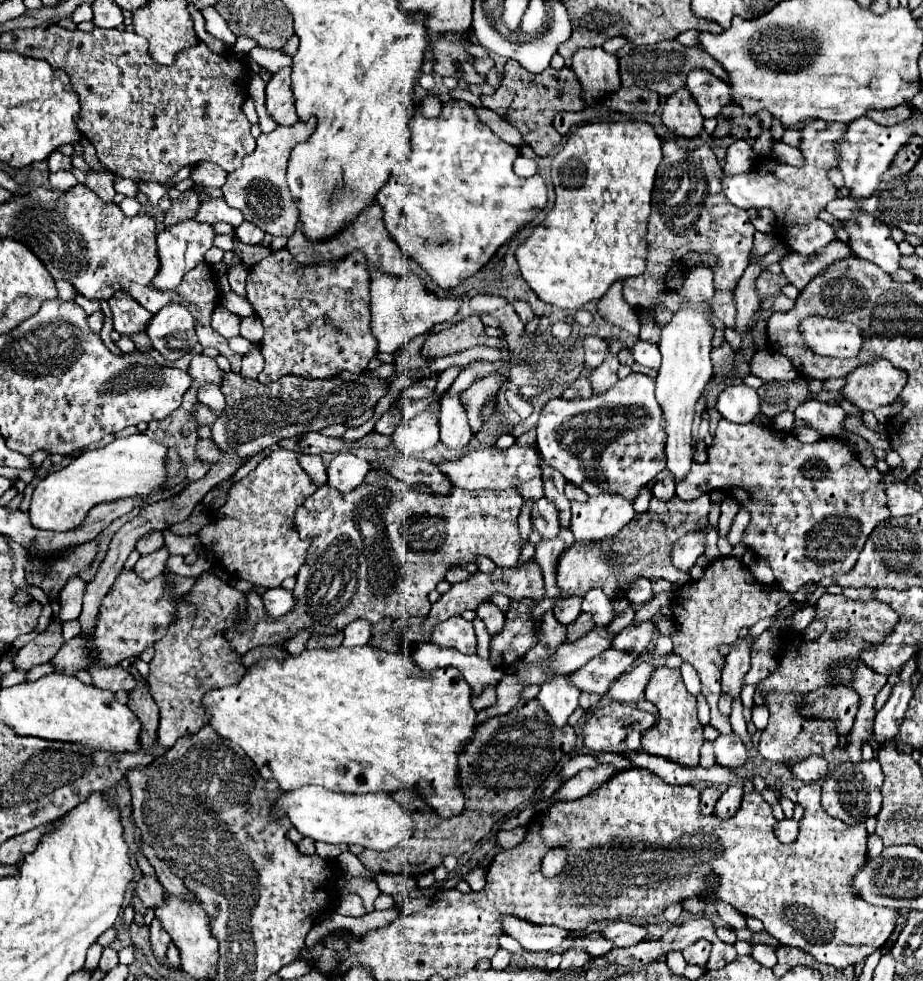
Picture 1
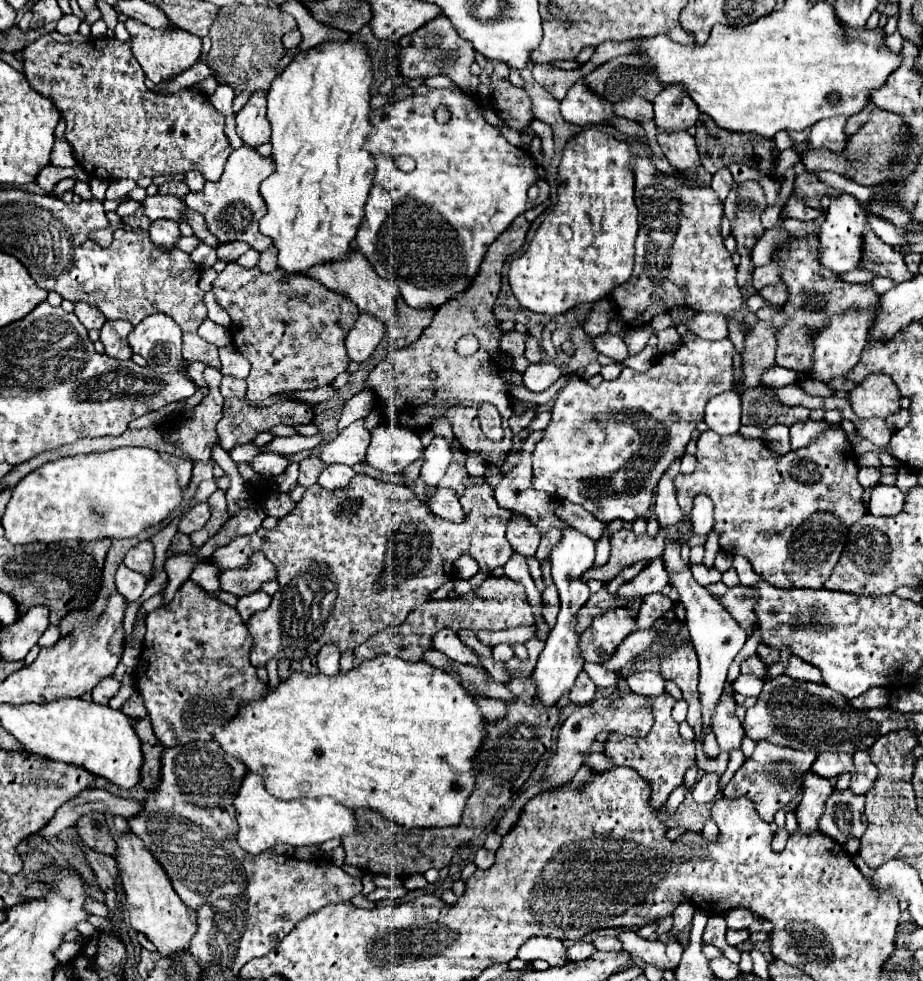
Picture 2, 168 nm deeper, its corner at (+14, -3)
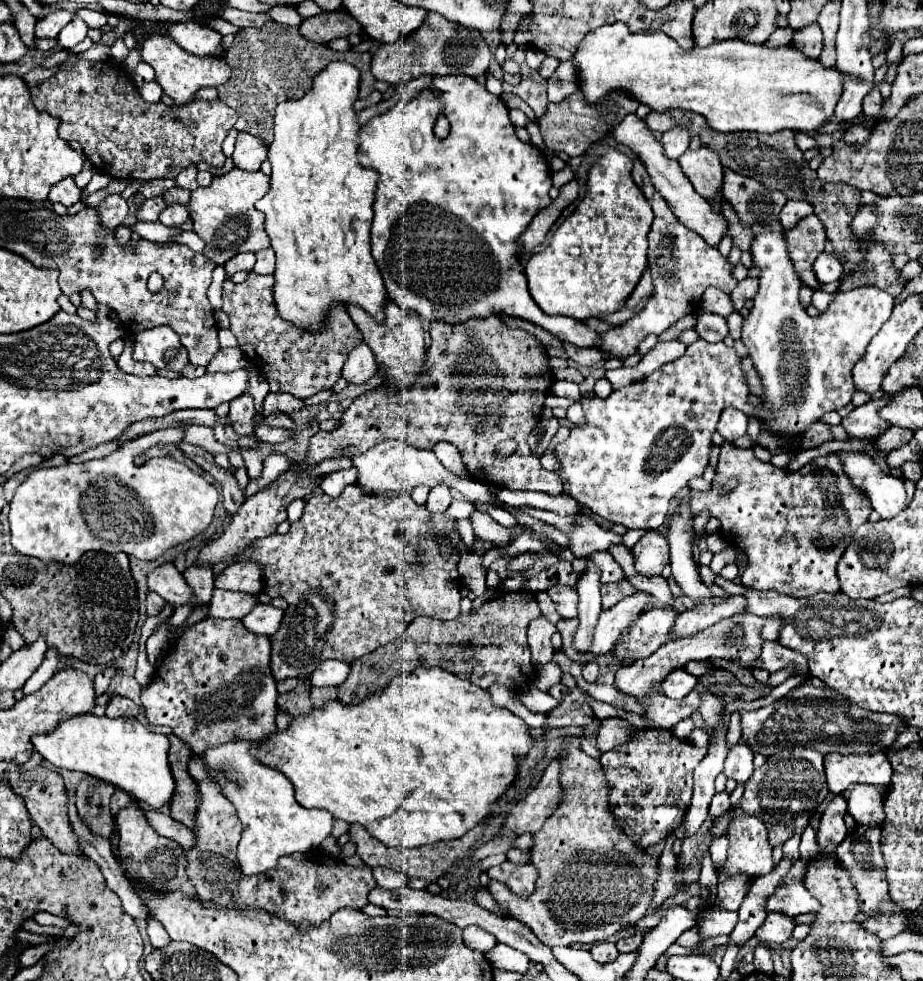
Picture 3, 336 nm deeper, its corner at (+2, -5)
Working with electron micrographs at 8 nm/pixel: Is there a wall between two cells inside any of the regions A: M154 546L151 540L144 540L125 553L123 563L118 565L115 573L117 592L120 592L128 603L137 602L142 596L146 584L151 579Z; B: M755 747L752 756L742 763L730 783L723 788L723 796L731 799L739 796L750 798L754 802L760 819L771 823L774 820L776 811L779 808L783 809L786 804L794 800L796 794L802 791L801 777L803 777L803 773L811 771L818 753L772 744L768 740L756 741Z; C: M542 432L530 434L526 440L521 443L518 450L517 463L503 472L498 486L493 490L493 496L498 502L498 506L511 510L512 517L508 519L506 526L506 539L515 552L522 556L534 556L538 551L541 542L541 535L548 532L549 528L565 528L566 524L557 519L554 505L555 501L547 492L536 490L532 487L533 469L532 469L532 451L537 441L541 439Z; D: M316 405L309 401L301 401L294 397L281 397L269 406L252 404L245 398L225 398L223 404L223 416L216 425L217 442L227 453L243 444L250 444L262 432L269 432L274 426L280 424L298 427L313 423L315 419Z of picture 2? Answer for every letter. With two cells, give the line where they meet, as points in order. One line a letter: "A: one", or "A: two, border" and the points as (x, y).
A: two, border (123, 563), (139, 571), (148, 579)
B: one
C: two, border (513, 513), (523, 514), (541, 534)
D: one

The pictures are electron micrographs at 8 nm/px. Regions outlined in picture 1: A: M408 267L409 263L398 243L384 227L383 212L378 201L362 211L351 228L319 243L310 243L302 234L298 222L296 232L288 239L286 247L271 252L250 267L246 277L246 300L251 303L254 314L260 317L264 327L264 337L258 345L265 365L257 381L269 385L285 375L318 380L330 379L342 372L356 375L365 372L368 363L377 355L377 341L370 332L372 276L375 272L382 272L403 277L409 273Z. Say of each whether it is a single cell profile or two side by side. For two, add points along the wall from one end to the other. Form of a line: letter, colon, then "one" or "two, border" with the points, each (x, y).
A: two, border (285, 247), (300, 266), (338, 260), (359, 250), (365, 257), (371, 277)

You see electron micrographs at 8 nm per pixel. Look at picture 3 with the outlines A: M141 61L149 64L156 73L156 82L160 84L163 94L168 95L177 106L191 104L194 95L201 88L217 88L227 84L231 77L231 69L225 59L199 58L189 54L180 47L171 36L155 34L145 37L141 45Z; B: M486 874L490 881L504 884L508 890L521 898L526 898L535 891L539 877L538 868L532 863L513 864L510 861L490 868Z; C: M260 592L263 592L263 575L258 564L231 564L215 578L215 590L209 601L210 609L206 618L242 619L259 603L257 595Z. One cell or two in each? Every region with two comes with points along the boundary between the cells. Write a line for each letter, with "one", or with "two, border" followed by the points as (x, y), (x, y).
A: one
B: one
C: two, border (215, 587), (235, 591), (249, 591), (256, 595)

